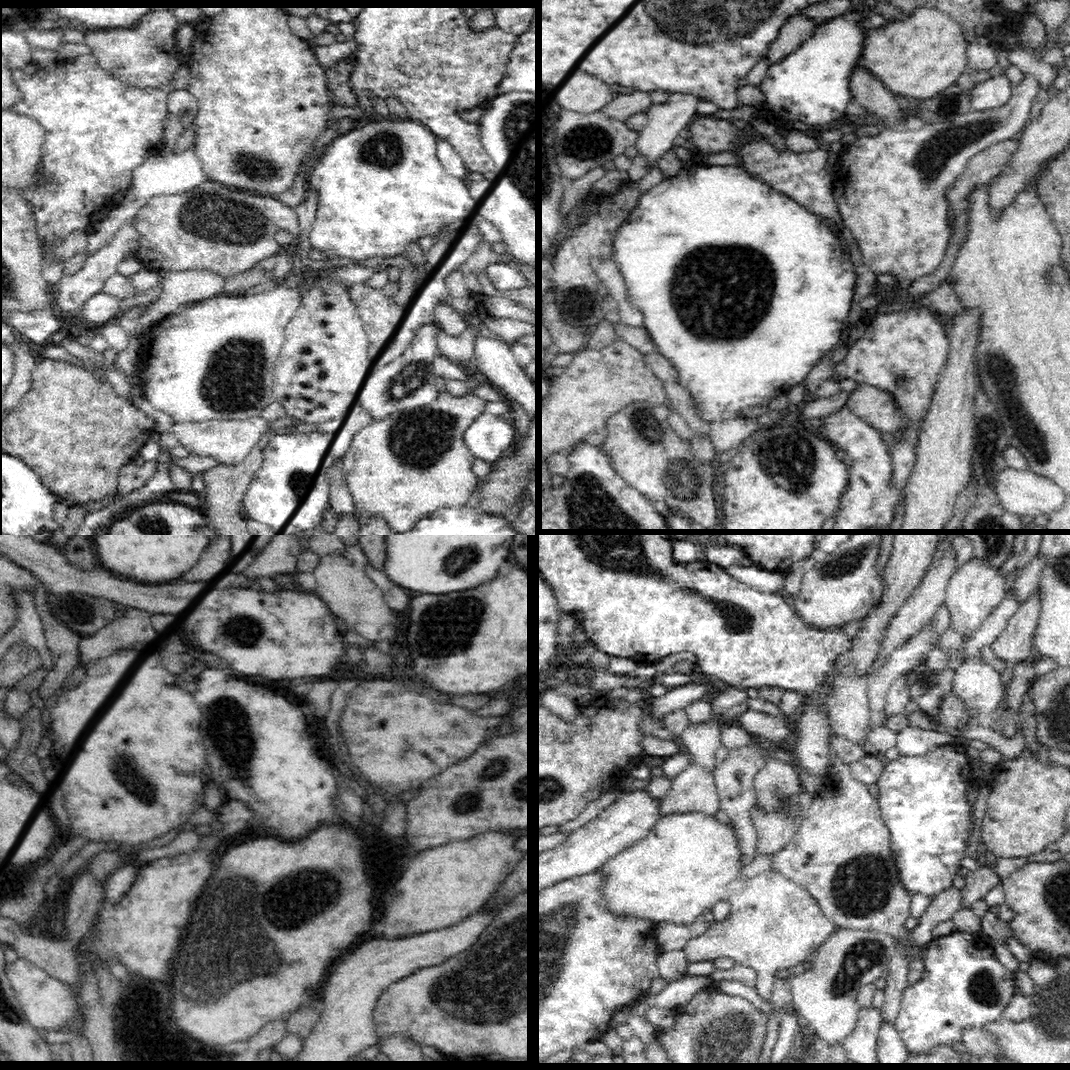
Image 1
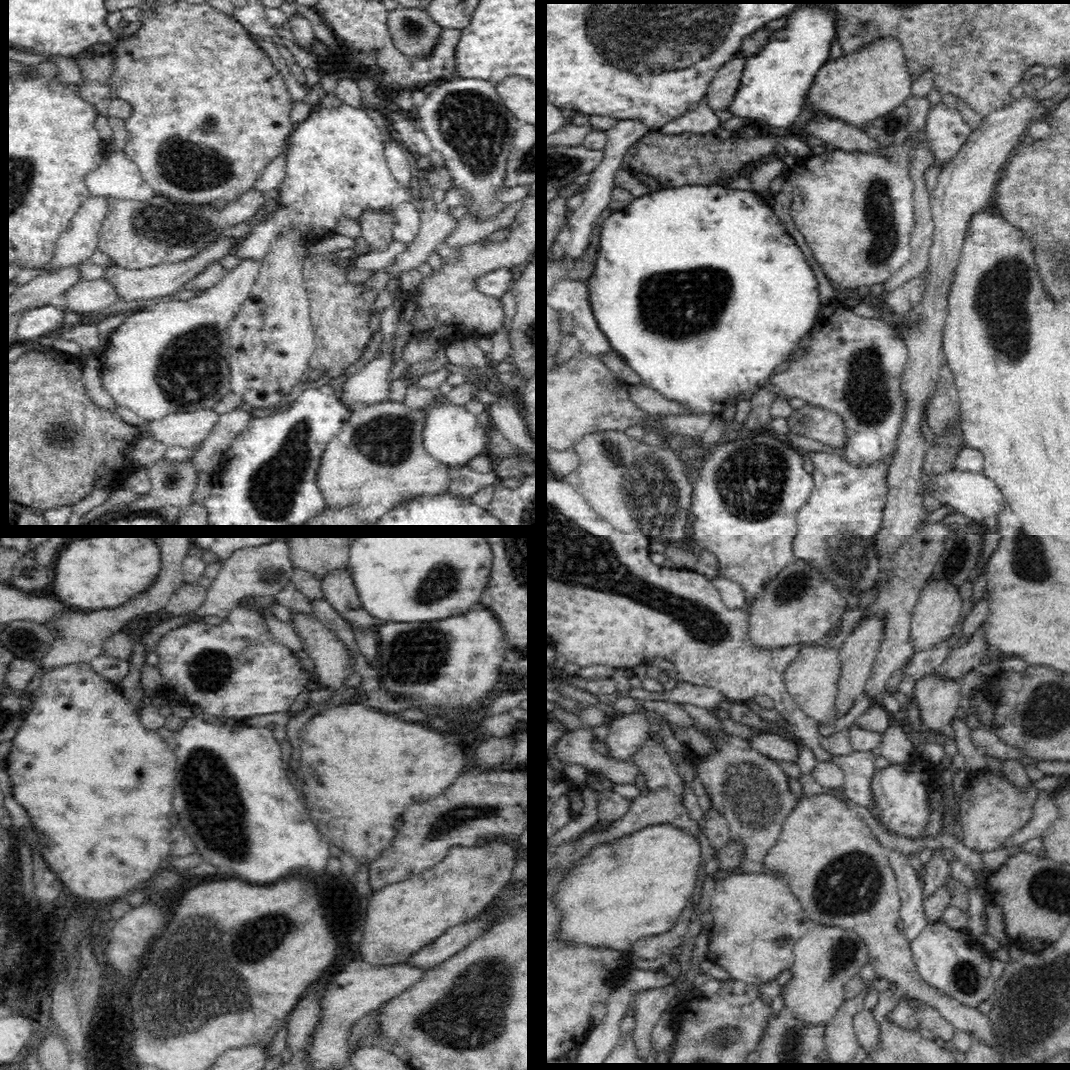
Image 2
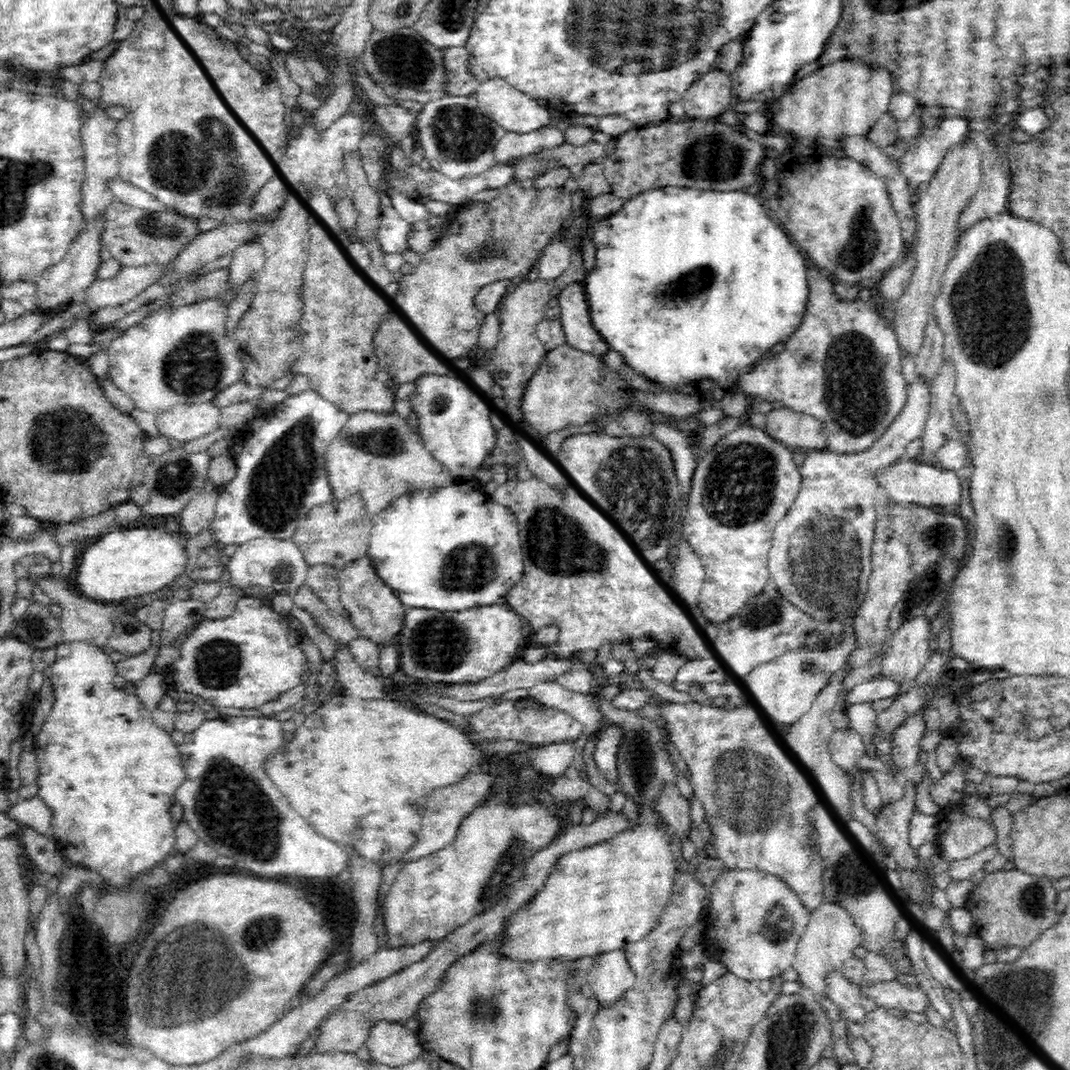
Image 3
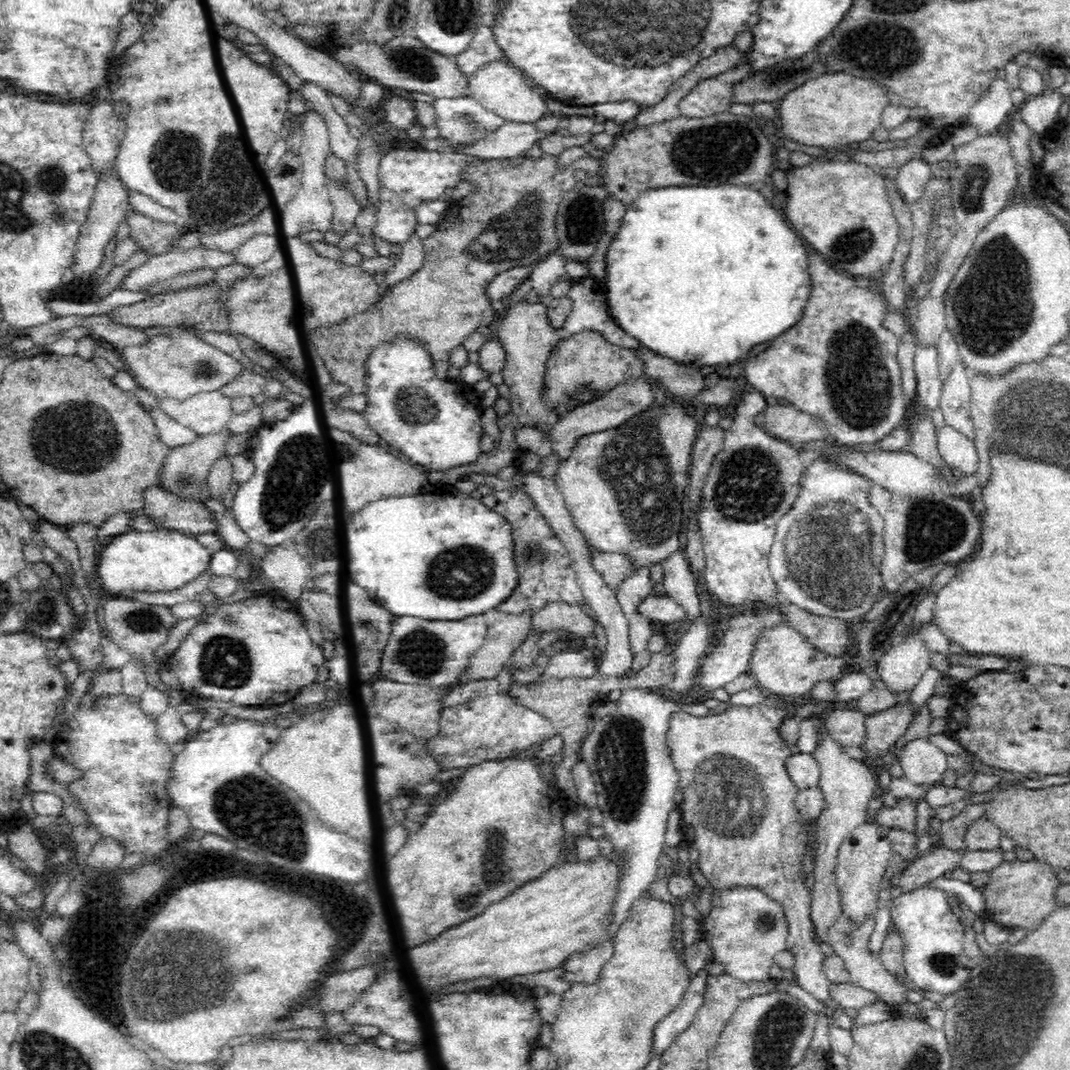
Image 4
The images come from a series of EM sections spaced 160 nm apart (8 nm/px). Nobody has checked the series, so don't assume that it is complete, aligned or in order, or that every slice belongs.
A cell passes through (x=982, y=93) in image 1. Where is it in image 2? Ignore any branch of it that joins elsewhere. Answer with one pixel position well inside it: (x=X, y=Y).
(x=947, y=132)

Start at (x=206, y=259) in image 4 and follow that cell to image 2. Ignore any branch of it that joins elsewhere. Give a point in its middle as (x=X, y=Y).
(x=84, y=298)

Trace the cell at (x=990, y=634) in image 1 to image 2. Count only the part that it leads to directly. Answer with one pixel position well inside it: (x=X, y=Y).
(x=927, y=663)

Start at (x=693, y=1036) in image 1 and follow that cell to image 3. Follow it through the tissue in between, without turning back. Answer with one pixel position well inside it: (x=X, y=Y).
(x=726, y=1011)

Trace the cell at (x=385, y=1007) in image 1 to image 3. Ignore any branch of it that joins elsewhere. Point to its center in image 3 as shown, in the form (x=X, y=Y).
(x=498, y=1018)

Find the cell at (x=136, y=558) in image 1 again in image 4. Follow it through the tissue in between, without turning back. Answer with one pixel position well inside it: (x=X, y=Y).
(x=139, y=561)

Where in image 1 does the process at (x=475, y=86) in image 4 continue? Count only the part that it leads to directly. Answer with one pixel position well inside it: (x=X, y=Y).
(x=574, y=90)

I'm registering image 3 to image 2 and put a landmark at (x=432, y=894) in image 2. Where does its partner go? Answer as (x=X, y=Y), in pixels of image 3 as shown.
(x=446, y=886)

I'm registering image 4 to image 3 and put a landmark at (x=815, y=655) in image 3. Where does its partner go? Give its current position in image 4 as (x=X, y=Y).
(x=823, y=646)

